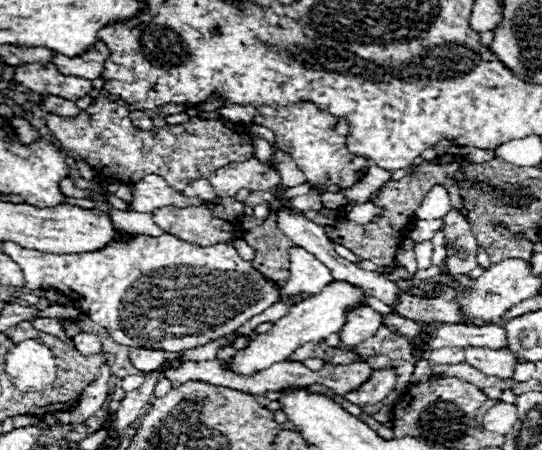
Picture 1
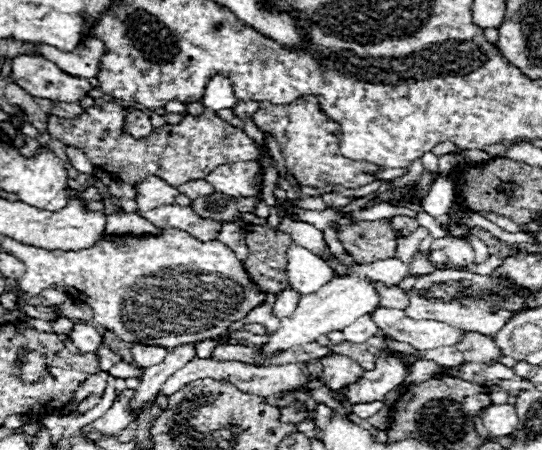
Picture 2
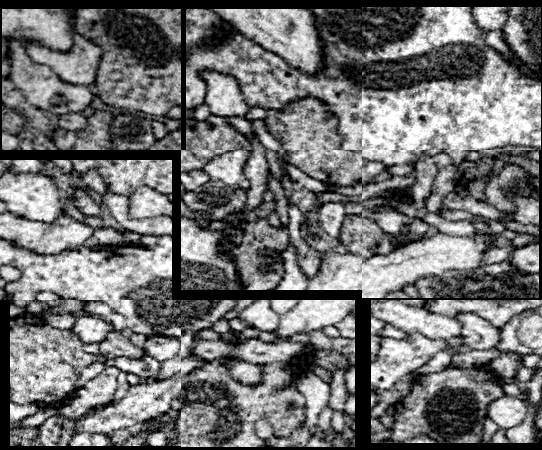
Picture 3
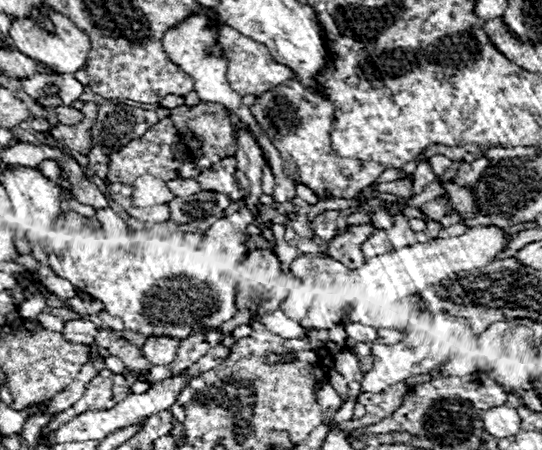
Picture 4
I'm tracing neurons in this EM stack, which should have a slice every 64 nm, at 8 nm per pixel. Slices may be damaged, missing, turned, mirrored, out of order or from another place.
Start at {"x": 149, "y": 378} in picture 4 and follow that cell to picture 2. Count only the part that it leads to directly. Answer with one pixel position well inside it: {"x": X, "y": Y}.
{"x": 121, "y": 370}

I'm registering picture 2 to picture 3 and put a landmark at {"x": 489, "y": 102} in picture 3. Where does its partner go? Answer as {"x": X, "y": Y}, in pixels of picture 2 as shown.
{"x": 490, "y": 96}

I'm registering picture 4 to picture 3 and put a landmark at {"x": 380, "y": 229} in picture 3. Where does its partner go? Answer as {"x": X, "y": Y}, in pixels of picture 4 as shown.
{"x": 378, "y": 230}

